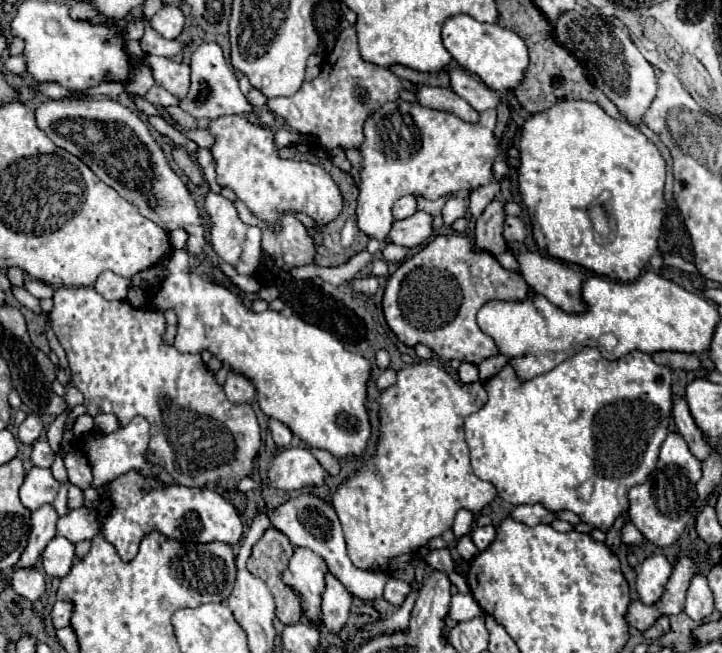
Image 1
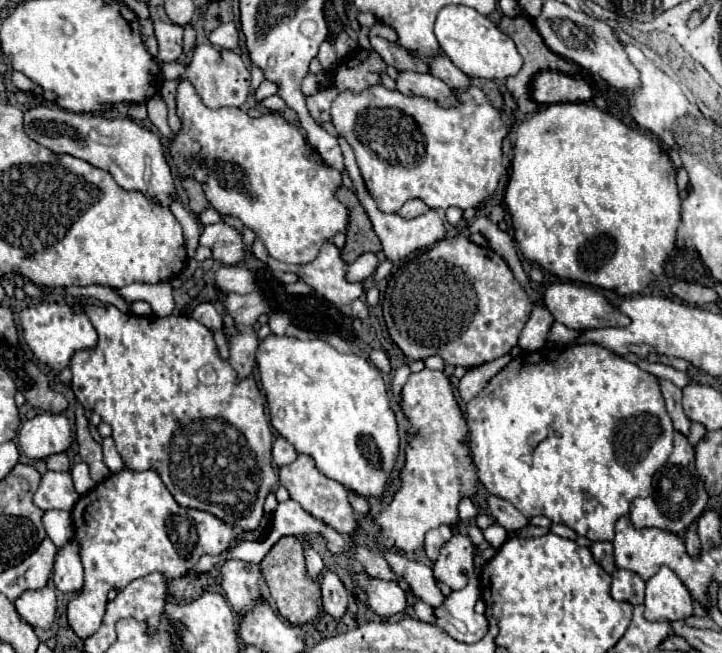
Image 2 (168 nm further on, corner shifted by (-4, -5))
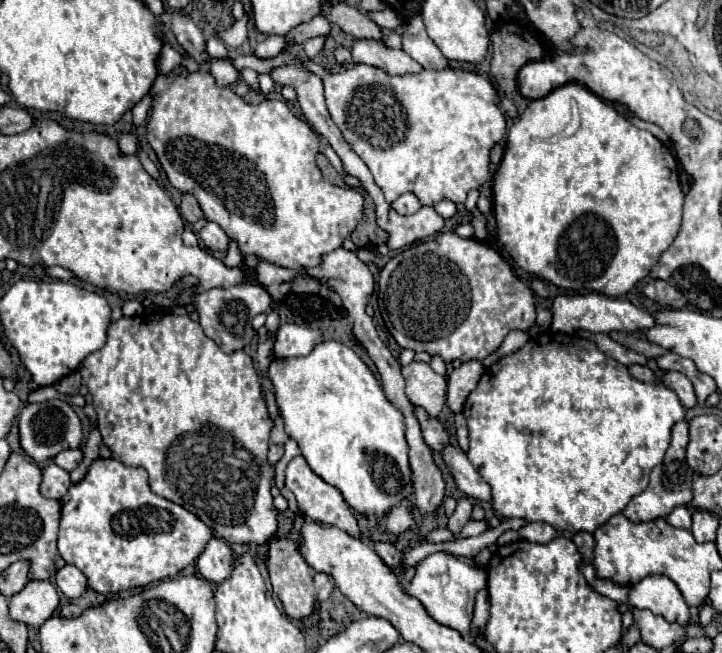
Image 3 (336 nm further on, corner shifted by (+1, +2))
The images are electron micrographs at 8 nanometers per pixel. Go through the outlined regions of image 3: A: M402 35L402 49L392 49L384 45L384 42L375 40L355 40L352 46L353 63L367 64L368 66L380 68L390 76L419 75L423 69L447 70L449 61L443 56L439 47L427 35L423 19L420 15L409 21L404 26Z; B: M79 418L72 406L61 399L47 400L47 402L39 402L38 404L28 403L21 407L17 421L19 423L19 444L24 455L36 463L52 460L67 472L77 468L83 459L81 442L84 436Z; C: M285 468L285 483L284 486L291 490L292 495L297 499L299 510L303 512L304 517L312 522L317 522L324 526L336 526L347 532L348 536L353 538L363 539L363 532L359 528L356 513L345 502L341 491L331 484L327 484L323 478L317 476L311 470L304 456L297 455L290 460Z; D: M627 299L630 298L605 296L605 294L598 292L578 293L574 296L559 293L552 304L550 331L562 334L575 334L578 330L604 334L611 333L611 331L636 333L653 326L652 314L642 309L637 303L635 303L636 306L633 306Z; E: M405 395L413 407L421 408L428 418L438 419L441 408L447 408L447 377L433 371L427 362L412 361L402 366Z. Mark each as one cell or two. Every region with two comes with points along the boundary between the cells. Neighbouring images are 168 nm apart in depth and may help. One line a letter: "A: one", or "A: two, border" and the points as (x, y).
A: two, border (401, 49), (413, 59), (424, 68)
B: two, border (80, 448), (63, 449), (51, 459)
C: one
D: one
E: one

